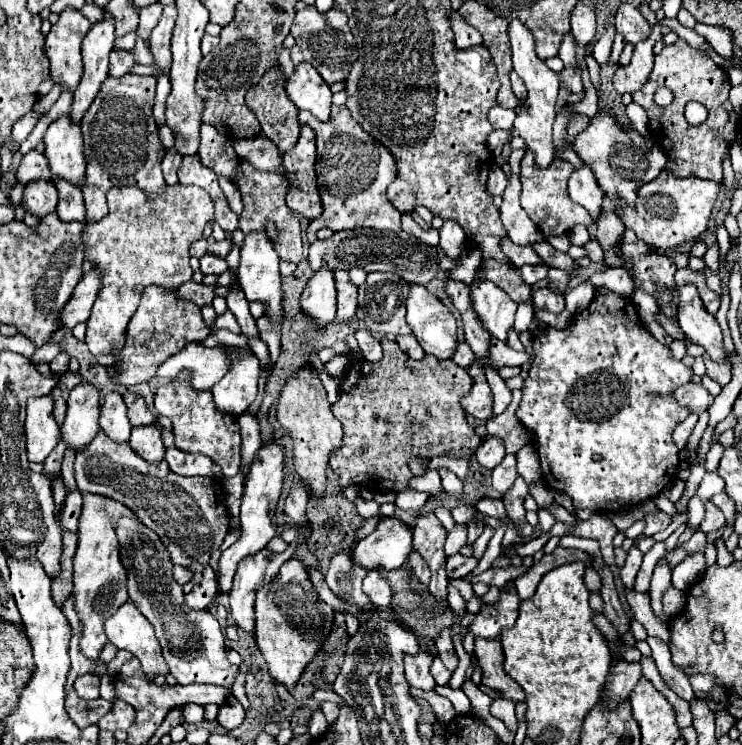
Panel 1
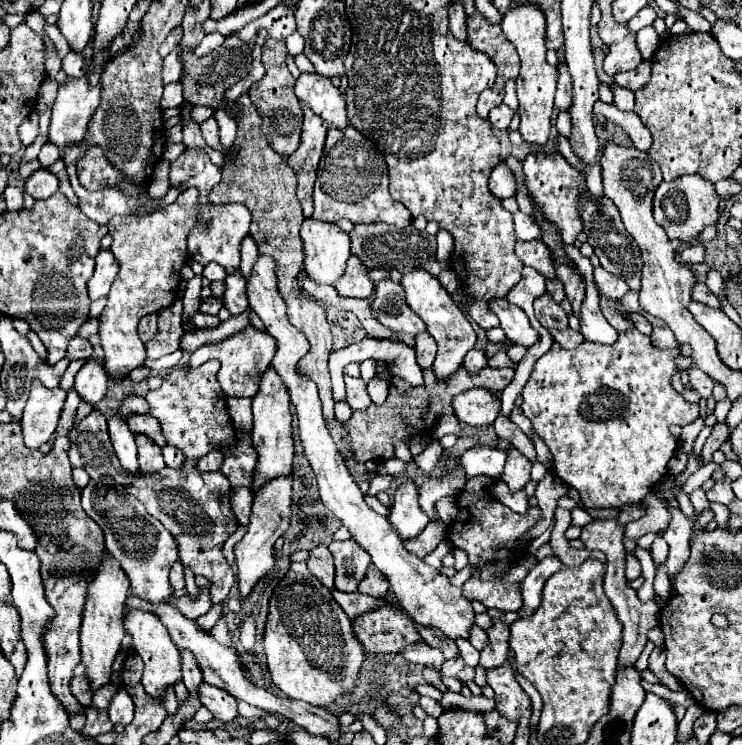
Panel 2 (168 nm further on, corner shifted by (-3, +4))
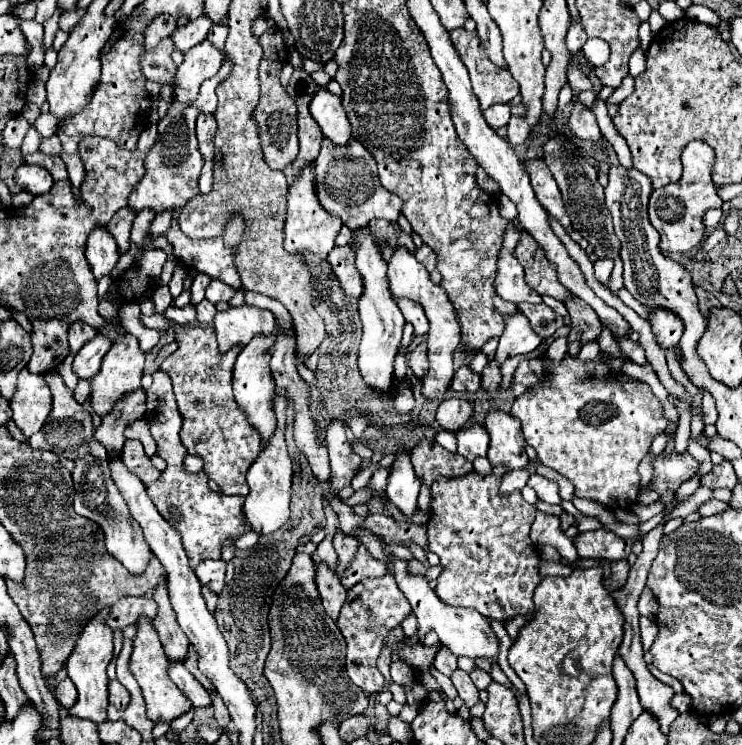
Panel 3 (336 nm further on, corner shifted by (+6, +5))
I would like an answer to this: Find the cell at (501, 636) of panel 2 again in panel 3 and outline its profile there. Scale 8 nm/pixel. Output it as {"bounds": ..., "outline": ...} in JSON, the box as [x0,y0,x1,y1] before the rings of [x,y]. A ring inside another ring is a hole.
{"bounds":[469,668,491,690],"outline":[[[473,668],[473,670],[469,672],[469,676],[471,676],[473,684],[475,684],[479,690],[485,690],[485,688],[489,686],[489,682],[491,682],[489,672],[487,672],[487,670],[481,670],[481,668]]]}

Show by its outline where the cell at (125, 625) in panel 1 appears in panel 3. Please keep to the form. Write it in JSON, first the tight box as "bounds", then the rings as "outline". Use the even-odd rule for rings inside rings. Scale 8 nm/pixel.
{"bounds":[129,616,191,722],"outline":[[[139,616],[135,626],[137,626],[137,636],[133,638],[133,654],[131,654],[131,660],[129,660],[129,670],[143,690],[143,698],[145,698],[145,704],[147,704],[147,716],[153,722],[159,722],[159,720],[171,722],[171,720],[179,718],[183,712],[187,712],[191,708],[191,704],[189,704],[189,700],[185,700],[181,690],[167,676],[169,660],[163,652],[163,646],[159,642],[157,632],[151,624],[151,618]]]}

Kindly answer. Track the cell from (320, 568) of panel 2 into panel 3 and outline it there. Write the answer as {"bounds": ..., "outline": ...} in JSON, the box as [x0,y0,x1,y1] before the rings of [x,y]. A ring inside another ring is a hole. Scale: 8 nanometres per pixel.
{"bounds":[315,562,347,620],"outline":[[[319,562],[315,566],[315,584],[319,588],[319,596],[325,612],[329,612],[333,620],[337,620],[341,604],[345,602],[345,596],[347,596],[347,590],[339,582],[339,576],[333,570],[329,570],[325,562]]]}

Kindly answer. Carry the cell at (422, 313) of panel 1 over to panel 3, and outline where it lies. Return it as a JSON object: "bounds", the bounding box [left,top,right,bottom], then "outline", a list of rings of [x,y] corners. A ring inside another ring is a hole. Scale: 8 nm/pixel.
{"bounds":[389,248,461,402],"outline":[[[399,248],[393,258],[389,260],[389,288],[393,296],[403,296],[409,298],[413,302],[417,302],[427,320],[429,320],[429,332],[427,332],[427,346],[429,346],[429,370],[427,374],[421,378],[421,394],[425,396],[425,400],[429,402],[441,402],[445,392],[451,386],[453,380],[453,354],[461,342],[461,324],[457,318],[457,310],[453,308],[453,304],[449,302],[447,294],[441,290],[441,286],[433,284],[429,280],[429,272],[423,268],[423,264],[417,262],[415,256],[409,256],[409,252],[405,252],[403,248]]]}

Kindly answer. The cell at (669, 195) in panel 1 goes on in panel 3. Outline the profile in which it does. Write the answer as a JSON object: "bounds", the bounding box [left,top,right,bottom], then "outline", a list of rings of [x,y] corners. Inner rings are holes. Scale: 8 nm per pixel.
{"bounds":[649,140,723,252],"outline":[[[701,140],[692,141],[684,148],[681,162],[683,166],[681,180],[653,190],[649,200],[649,220],[653,228],[661,234],[659,248],[663,252],[689,252],[691,248],[695,248],[705,238],[705,226],[703,226],[705,210],[721,208],[723,204],[711,180],[713,148],[709,148],[709,144]]]}

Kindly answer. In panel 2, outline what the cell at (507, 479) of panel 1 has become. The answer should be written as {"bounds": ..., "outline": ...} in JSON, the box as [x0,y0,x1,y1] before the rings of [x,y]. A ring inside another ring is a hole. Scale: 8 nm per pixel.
{"bounds":[460,445,506,479],"outline":[[[476,445],[462,453],[460,463],[462,463],[468,479],[474,475],[488,475],[492,479],[498,479],[502,475],[504,463],[506,463],[506,453],[498,447]]]}

